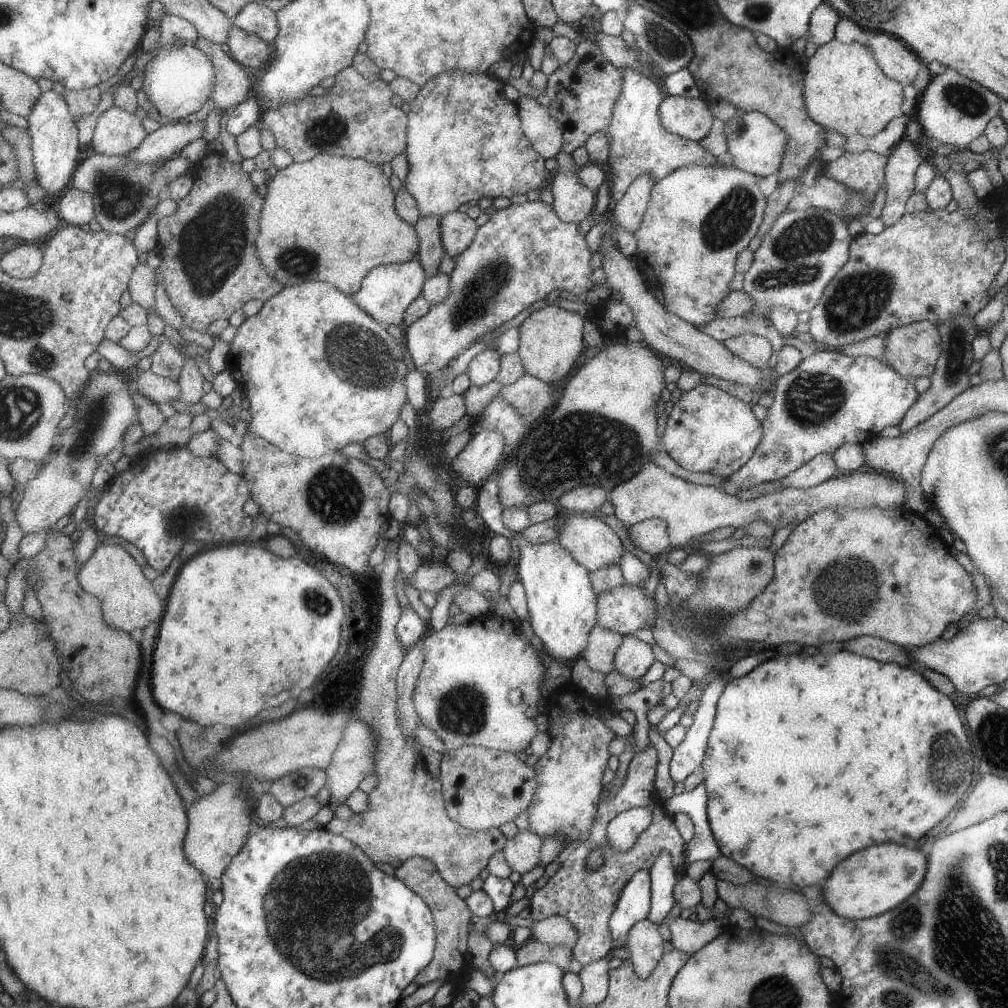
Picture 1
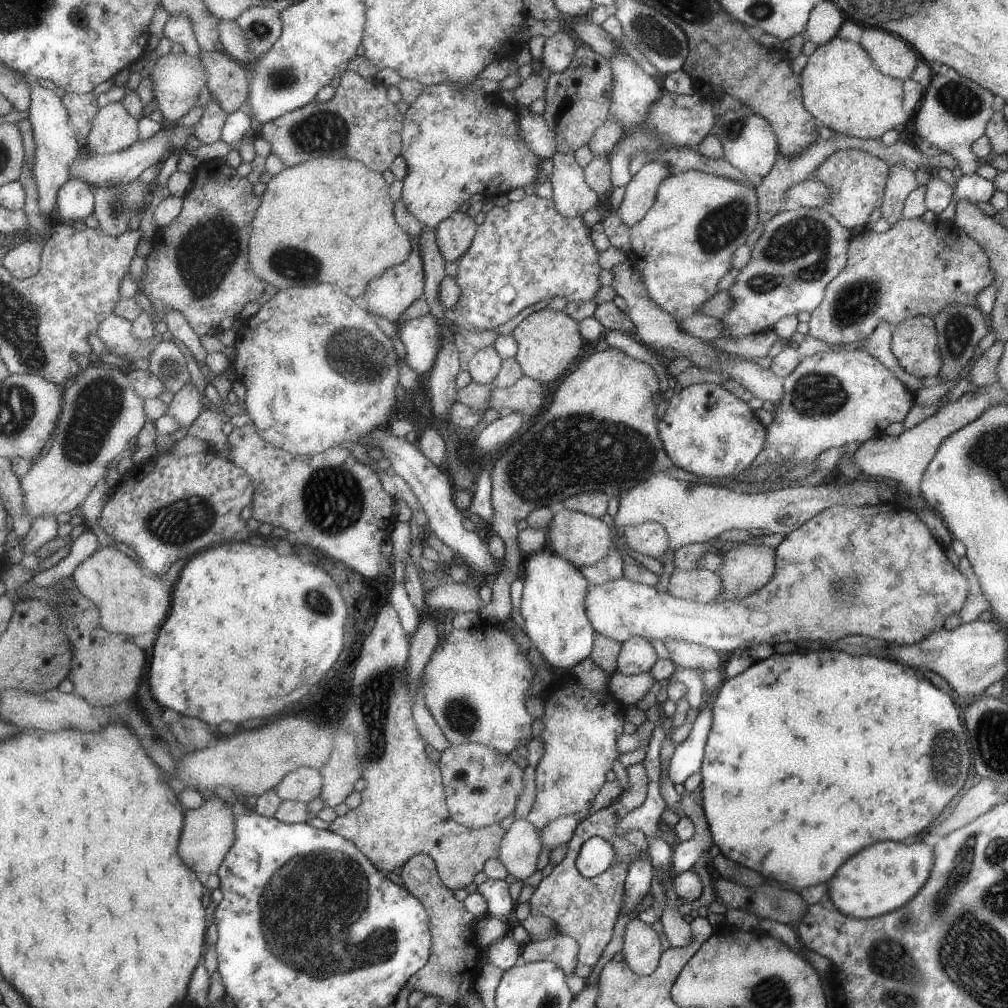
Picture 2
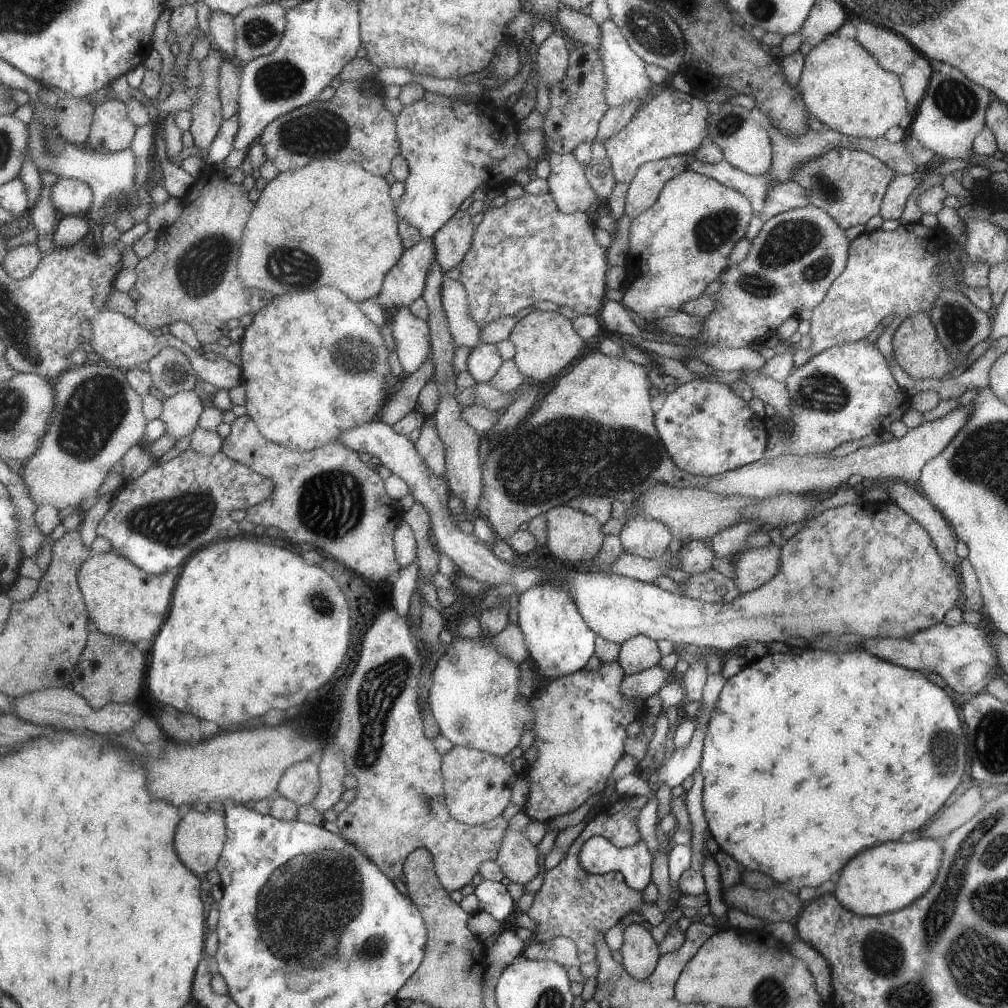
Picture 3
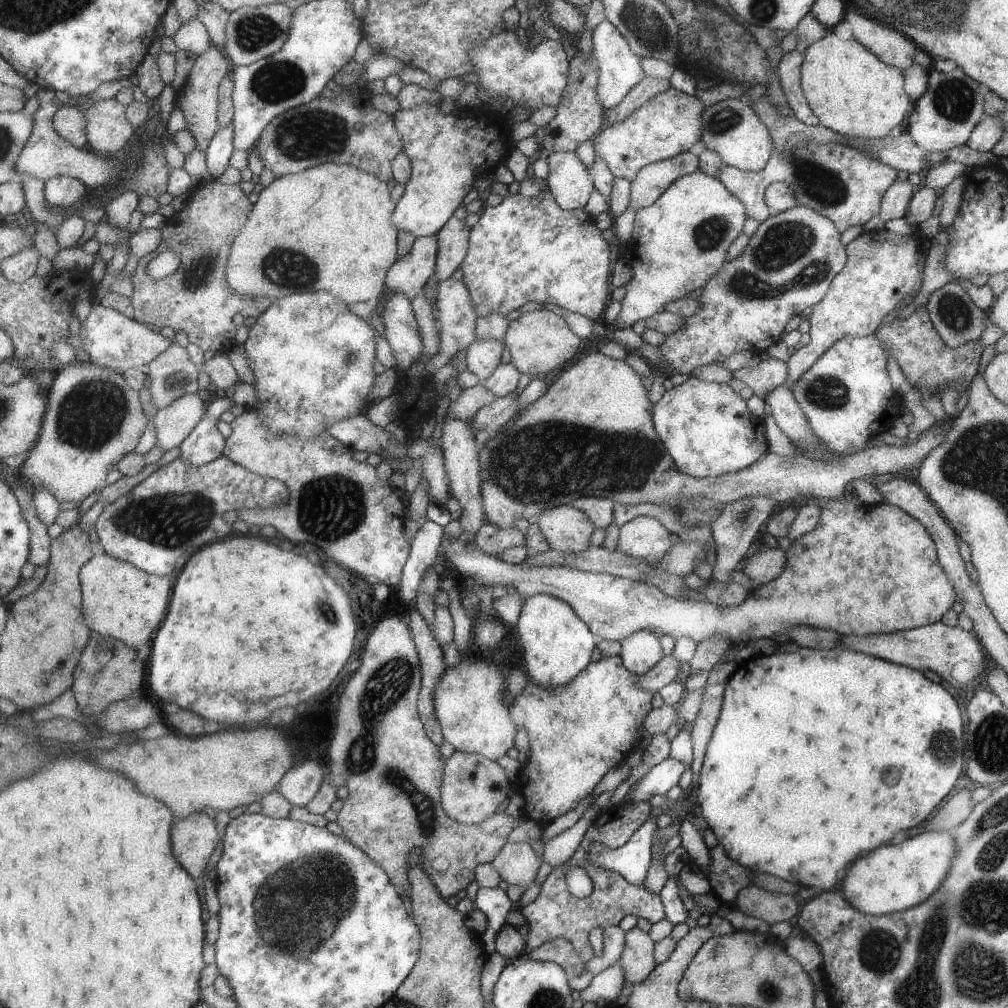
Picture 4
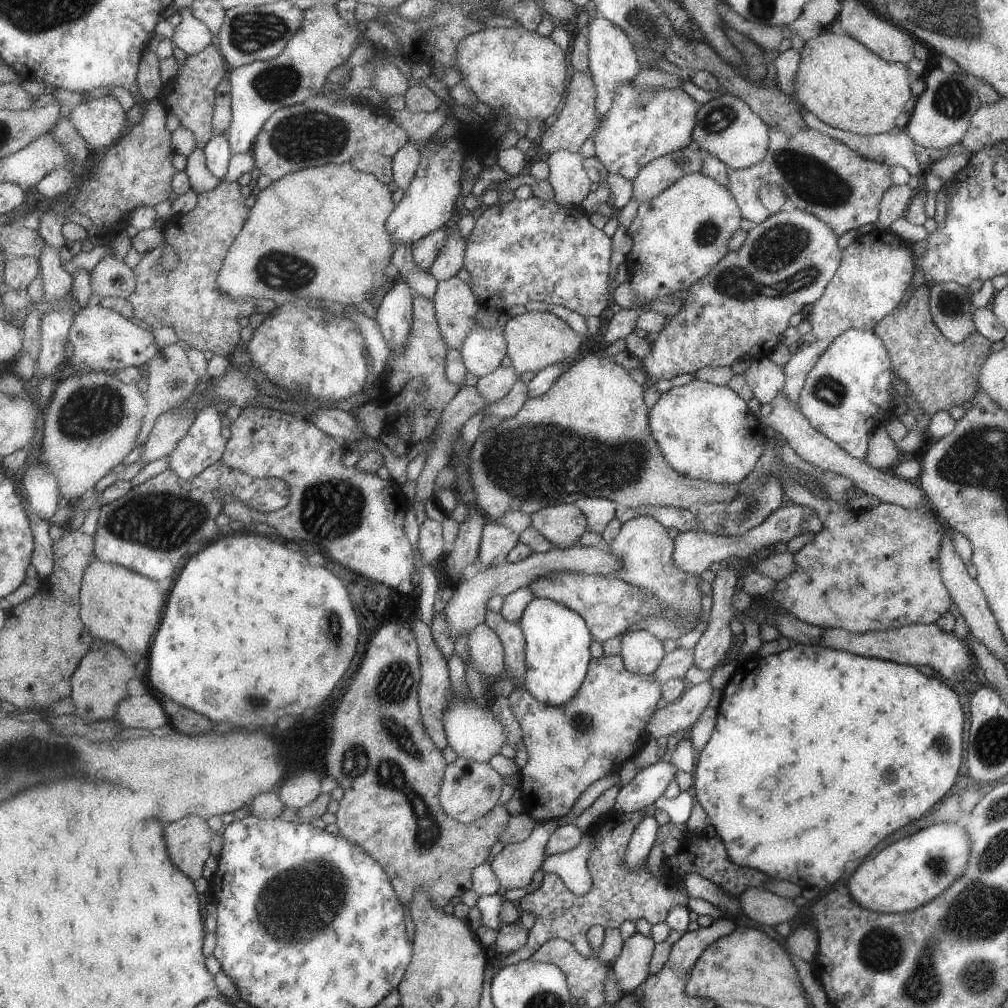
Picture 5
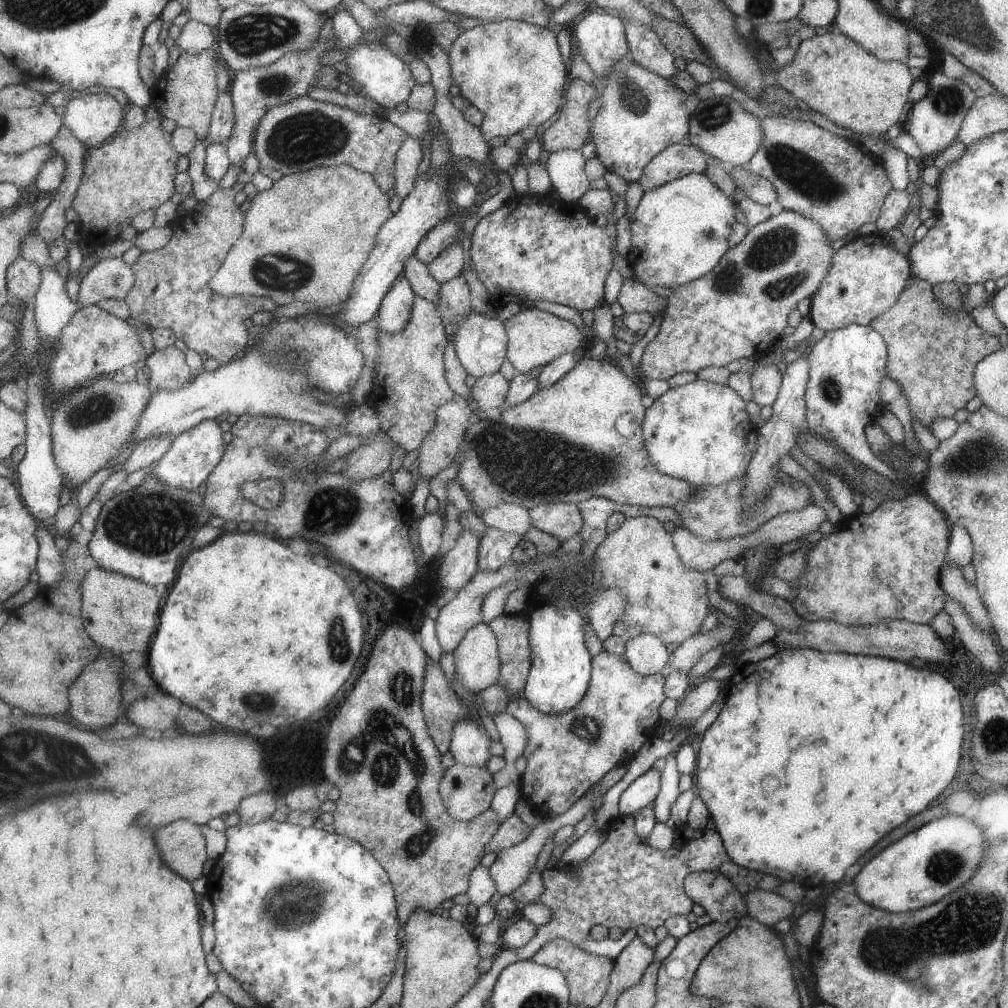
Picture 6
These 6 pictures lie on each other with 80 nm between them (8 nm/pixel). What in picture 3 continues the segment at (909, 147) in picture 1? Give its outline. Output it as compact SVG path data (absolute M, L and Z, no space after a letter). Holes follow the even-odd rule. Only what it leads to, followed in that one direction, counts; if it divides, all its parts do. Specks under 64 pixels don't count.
M894 174L878 212L882 220L898 219L901 216L906 198L918 185L917 181L911 175Z

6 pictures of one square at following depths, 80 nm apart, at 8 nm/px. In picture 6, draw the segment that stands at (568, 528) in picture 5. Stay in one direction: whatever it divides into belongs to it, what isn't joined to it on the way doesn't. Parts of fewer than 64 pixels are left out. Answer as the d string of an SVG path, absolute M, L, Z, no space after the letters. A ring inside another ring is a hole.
M543 503L542 505L534 506L533 509L529 509L528 515L533 527L554 536L560 543L579 533L583 526L581 512L573 503Z

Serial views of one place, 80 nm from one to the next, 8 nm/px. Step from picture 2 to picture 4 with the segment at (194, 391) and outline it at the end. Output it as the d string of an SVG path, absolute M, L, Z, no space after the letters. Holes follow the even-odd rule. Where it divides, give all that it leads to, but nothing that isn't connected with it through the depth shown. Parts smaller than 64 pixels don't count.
M199 393L186 394L172 405L156 413L153 422L157 431L157 442L150 455L157 458L158 452L178 449L180 444L195 430L206 415L206 403Z

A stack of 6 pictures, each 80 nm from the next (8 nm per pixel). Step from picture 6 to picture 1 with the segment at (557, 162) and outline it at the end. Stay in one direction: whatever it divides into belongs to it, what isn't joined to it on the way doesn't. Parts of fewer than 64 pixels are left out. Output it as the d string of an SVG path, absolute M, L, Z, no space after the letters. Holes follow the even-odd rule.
M561 149L554 157L557 161L558 168L555 170L552 182L548 187L552 194L551 205L553 206L555 214L564 223L575 223L578 225L581 220L587 218L592 212L595 204L595 192L579 182L579 178L577 178L578 167L574 165L570 154L568 155Z

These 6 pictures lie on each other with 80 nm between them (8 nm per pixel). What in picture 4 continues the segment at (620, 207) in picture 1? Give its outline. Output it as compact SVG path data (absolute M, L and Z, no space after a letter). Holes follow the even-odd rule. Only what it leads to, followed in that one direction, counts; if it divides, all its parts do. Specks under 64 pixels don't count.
M689 151L650 162L630 182L629 204L635 212L653 204L677 178L698 170L698 157Z

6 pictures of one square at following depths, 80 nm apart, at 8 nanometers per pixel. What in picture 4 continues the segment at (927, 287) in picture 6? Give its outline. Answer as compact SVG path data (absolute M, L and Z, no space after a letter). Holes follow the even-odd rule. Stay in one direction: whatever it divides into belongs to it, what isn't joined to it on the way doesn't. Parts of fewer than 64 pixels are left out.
M924 305L917 308L904 320L886 323L873 333L874 337L889 350L905 378L913 388L919 390L921 397L923 395L938 396L938 390L942 389L942 384L945 381L955 383L960 388L960 395L967 393L971 378L975 376L977 368L979 368L979 356L984 349L979 340L969 341L964 345L950 349L934 329Z

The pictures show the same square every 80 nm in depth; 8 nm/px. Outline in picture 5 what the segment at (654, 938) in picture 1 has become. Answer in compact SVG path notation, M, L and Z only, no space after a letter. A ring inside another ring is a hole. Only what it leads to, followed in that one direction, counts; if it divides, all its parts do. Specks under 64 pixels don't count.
M637 931L624 940L615 962L609 965L623 994L630 993L649 978L648 966L653 947L651 937Z

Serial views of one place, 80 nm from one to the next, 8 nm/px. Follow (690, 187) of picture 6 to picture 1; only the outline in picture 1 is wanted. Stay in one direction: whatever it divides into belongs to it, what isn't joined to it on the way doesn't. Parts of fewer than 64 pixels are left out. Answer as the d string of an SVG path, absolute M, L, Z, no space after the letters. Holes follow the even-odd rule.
M725 159L725 163L721 166L687 165L683 168L675 169L673 173L666 174L665 177L655 181L653 188L650 190L650 200L645 216L643 216L639 228L632 234L635 239L637 251L632 259L644 276L646 284L652 290L654 299L667 312L688 322L691 326L700 327L701 325L706 325L718 316L718 304L729 295L729 282L733 278L733 262L735 262L738 254L746 248L753 235L758 232L758 226L762 224L762 217L765 215L766 197L763 196L757 185L758 180L759 178L754 174L737 168L728 159Z

